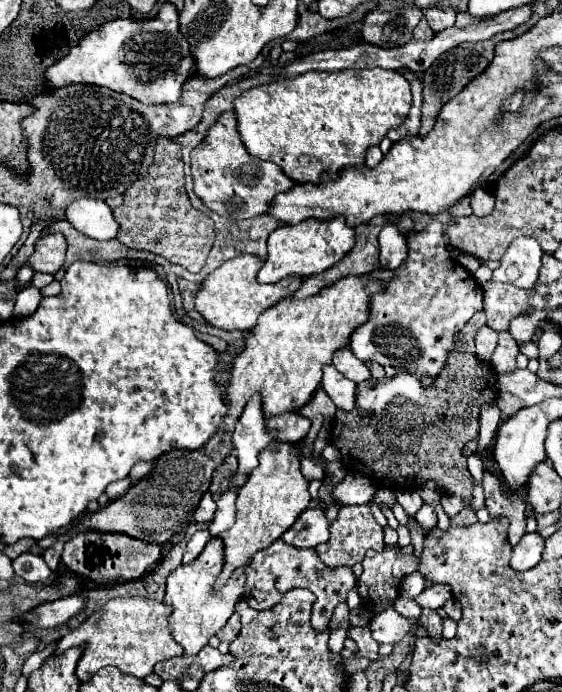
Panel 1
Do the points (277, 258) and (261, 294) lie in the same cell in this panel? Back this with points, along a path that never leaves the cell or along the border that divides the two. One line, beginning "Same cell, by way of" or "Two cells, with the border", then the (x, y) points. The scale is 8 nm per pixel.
Two cells, with the border (264, 260), (263, 267), (257, 276), (257, 280), (260, 283), (274, 284), (289, 276), (298, 276), (303, 280)

